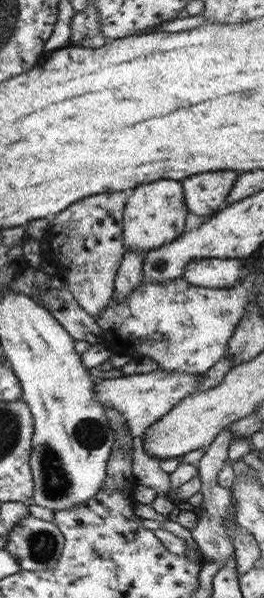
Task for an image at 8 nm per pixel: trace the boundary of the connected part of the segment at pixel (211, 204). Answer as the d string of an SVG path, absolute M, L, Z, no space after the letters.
M213 171L183 179L180 184L188 213L206 218L213 216L224 207L235 179L233 171Z

